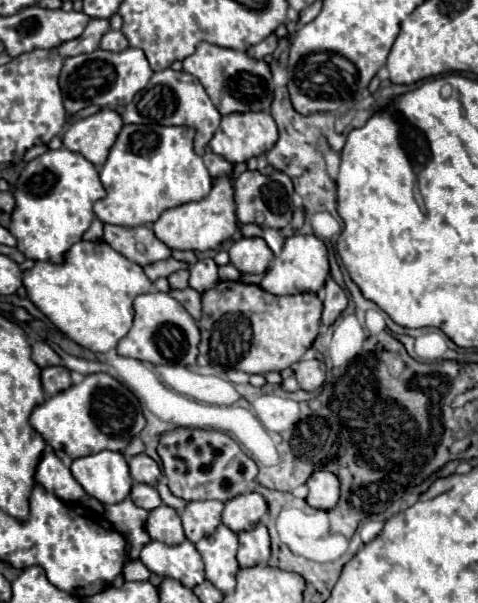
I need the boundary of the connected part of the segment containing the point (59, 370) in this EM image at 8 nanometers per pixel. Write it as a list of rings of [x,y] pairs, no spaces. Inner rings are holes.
[[[48,366],[42,370],[42,386],[44,386],[44,392],[54,396],[66,388],[72,386],[70,382],[70,372],[68,368],[64,366]]]

